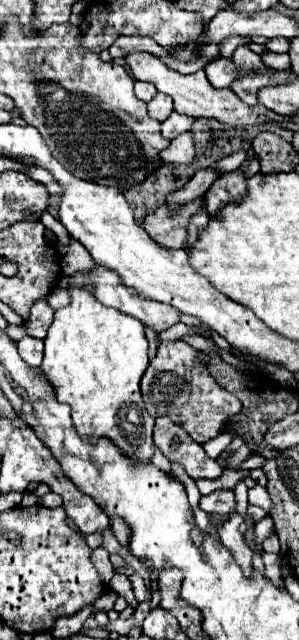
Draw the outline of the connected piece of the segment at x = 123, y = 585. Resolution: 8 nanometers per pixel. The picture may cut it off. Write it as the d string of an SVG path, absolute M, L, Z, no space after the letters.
M113 577L111 587L113 587L115 593L119 593L119 595L133 607L133 611L137 609L139 601L137 601L135 595L133 595L133 587L131 587L131 579L129 579L129 577Z

